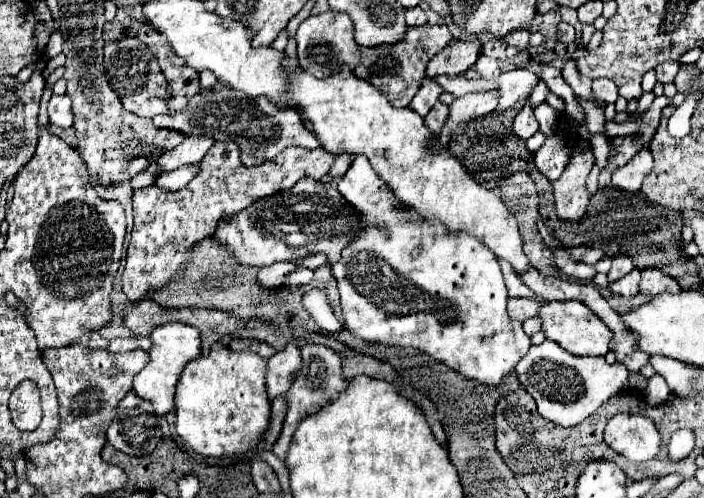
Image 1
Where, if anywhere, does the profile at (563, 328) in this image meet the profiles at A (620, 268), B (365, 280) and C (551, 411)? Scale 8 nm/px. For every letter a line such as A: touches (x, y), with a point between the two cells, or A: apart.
A: apart
B: touches (508, 313)
C: touches (571, 352)

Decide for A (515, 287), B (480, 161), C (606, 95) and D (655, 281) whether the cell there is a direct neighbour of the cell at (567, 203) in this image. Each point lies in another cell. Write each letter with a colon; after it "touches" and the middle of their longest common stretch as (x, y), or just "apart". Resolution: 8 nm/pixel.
A: apart
B: touches (553, 199)
C: apart
D: apart

